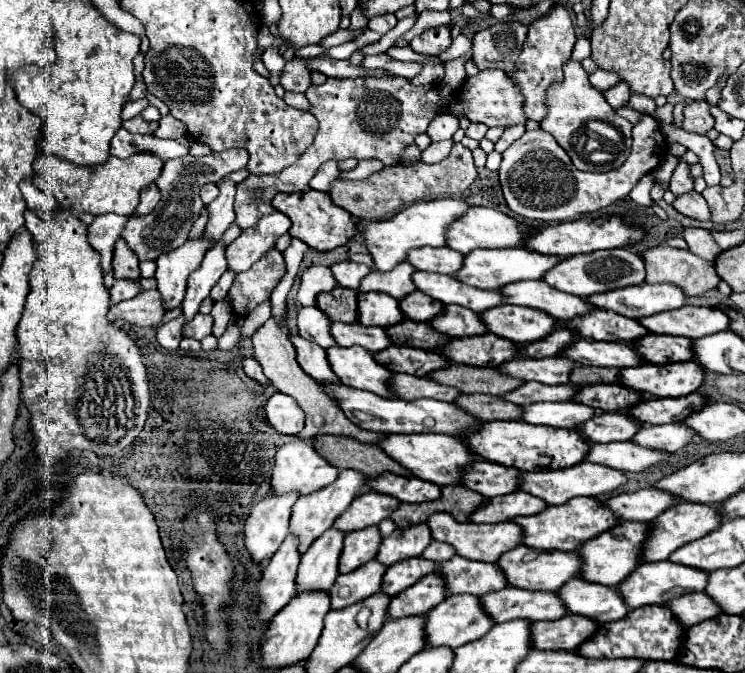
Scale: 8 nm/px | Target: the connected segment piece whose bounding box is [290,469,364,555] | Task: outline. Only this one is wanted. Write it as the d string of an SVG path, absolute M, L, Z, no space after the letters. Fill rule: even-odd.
M344 469L338 473L338 479L324 487L324 489L318 489L316 493L310 493L310 495L304 495L304 497L298 497L298 501L294 503L292 507L292 517L290 517L290 533L298 539L298 551L300 555L308 551L308 547L326 531L332 527L334 519L338 515L342 515L346 511L346 507L352 503L354 495L358 493L358 489L364 485L364 475L358 473L358 471L352 471L352 469Z

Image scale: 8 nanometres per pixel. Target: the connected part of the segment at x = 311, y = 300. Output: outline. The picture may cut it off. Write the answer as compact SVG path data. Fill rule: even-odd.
M310 265L300 277L300 289L296 299L300 305L316 305L316 295L336 287L336 279L332 277L328 267Z

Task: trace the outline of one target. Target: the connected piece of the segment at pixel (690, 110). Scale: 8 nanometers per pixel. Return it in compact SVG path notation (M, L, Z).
M694 101L684 107L684 123L682 123L684 131L694 131L704 135L712 127L714 127L714 117L710 115L710 105L706 101L700 103Z

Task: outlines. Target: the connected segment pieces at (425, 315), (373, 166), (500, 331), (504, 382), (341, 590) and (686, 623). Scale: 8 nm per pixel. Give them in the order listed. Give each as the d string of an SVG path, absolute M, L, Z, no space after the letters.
M414 291L410 293L408 297L404 297L400 301L400 309L404 313L406 319L412 319L412 321L432 321L432 317L436 317L436 313L442 311L444 305L440 305L440 301L420 293L420 291Z
M360 161L358 167L352 171L340 171L340 179L366 179L382 167L384 165L380 165L380 161Z
M496 305L480 313L486 329L512 343L532 343L554 331L554 319L538 309L520 305Z
M448 365L444 369L436 369L428 375L440 385L456 387L460 393L486 393L486 395L504 395L512 389L518 389L522 381L502 375L498 369L488 367L468 367L468 365Z
M368 561L360 569L340 575L336 579L336 585L332 585L332 589L330 589L330 607L344 609L348 605L360 603L366 597L378 593L384 571L386 571L386 567L378 565L376 561Z
M688 593L670 599L668 603L664 603L664 607L672 611L682 627L692 627L700 621L712 619L714 615L720 615L720 609L716 609L716 603L706 593Z

